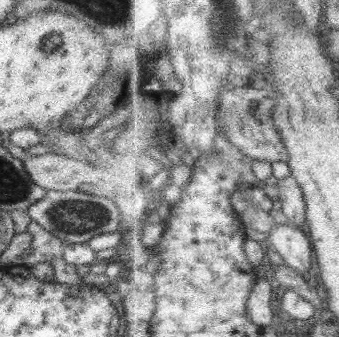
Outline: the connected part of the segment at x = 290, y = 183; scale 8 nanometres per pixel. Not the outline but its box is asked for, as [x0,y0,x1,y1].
[279,175,308,229]

